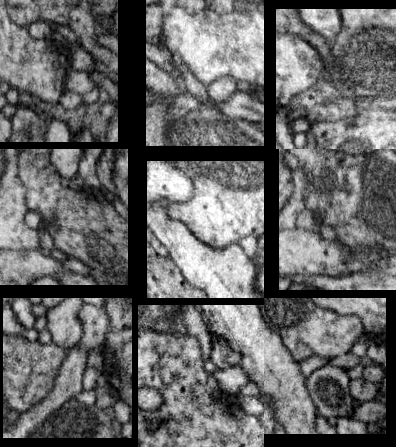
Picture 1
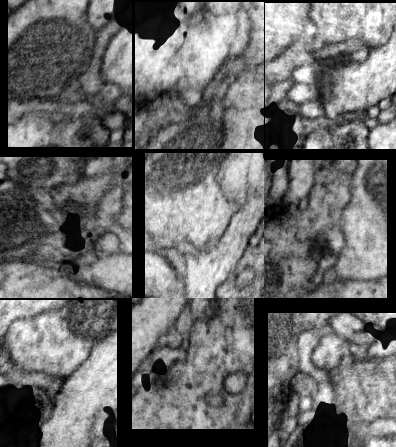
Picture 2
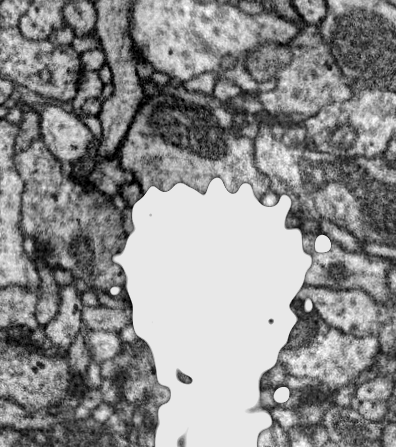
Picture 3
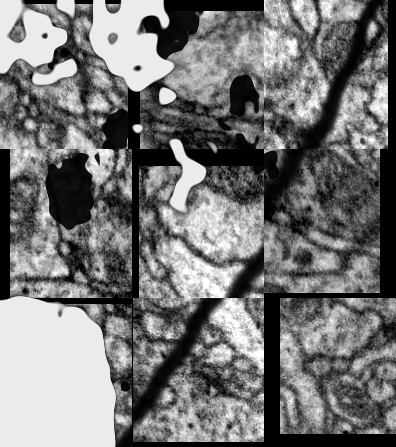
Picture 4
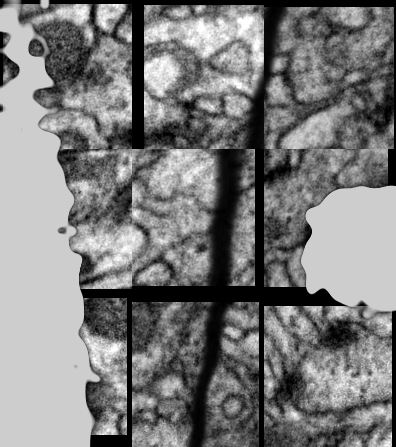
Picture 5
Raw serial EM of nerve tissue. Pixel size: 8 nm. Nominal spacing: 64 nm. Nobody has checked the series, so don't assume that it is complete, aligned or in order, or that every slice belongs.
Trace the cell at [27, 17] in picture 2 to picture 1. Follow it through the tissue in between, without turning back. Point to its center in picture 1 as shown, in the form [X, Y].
[381, 54]

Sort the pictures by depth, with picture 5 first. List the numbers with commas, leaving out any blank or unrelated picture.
5, 3, 4, 1, 2

